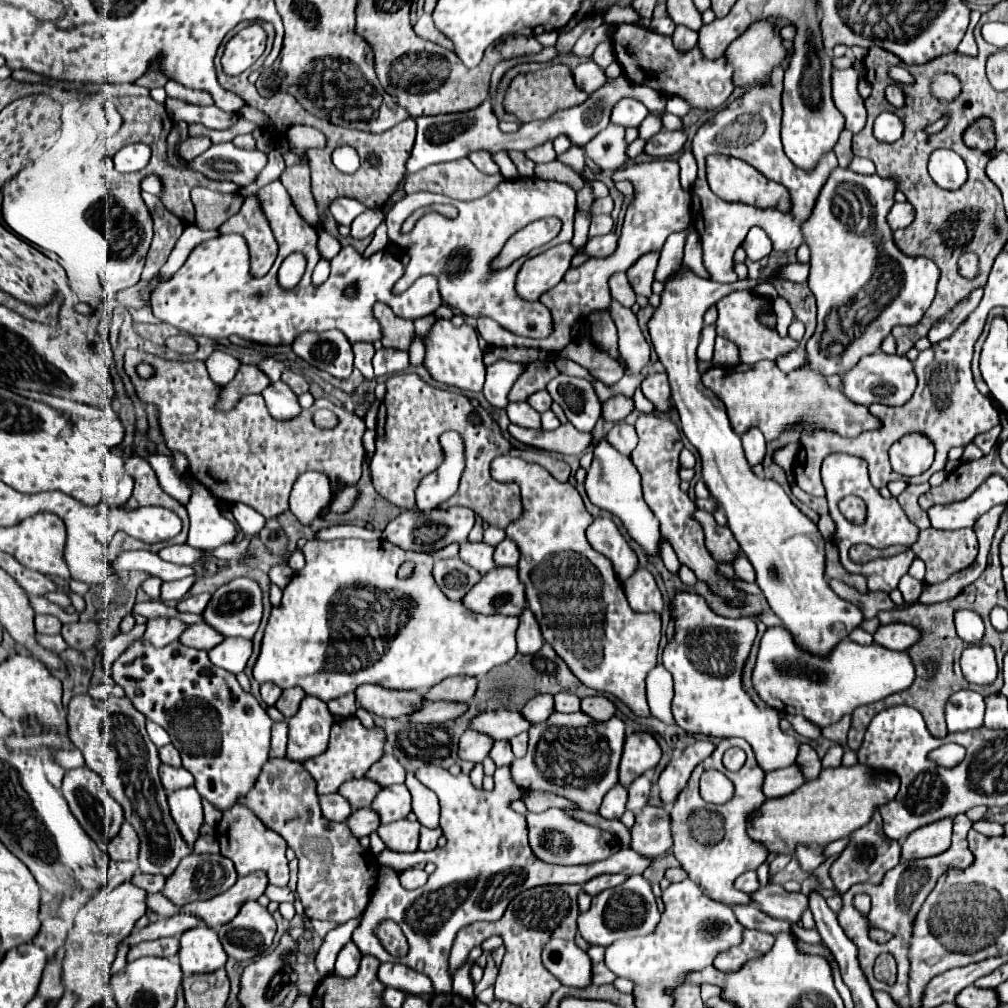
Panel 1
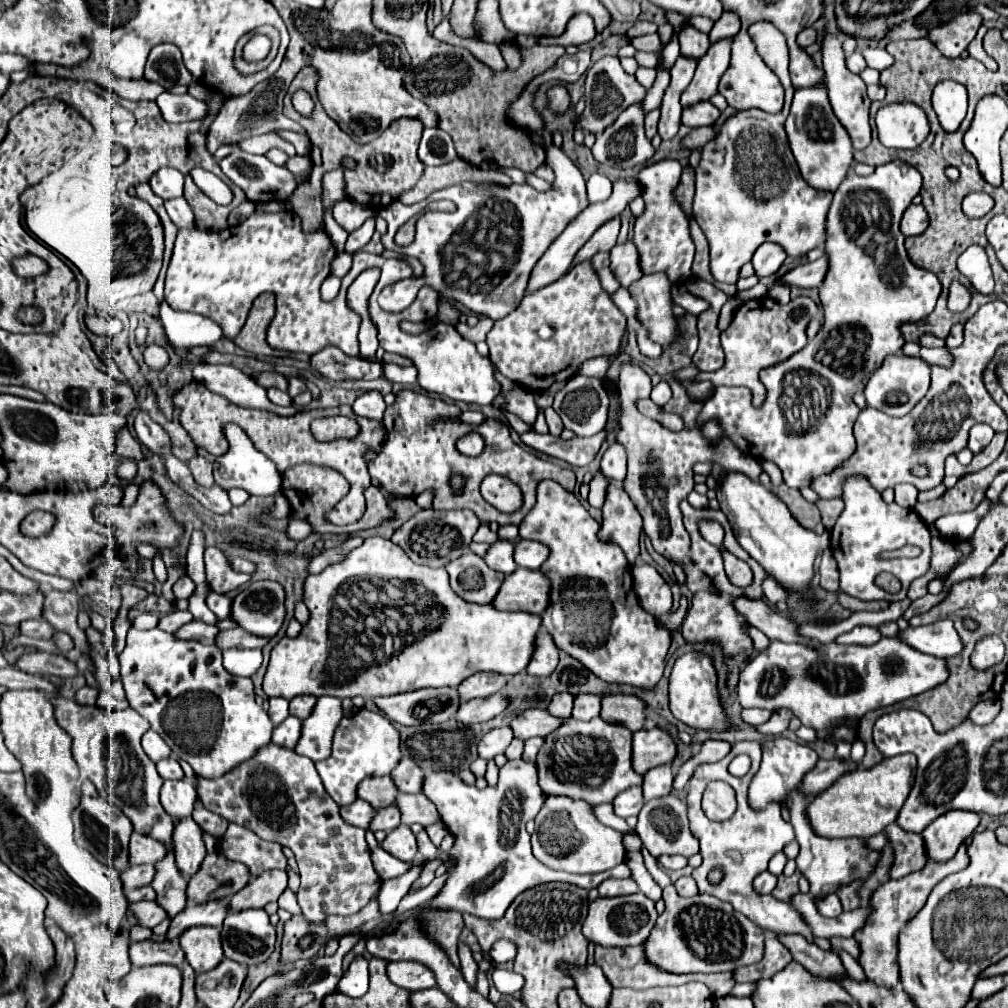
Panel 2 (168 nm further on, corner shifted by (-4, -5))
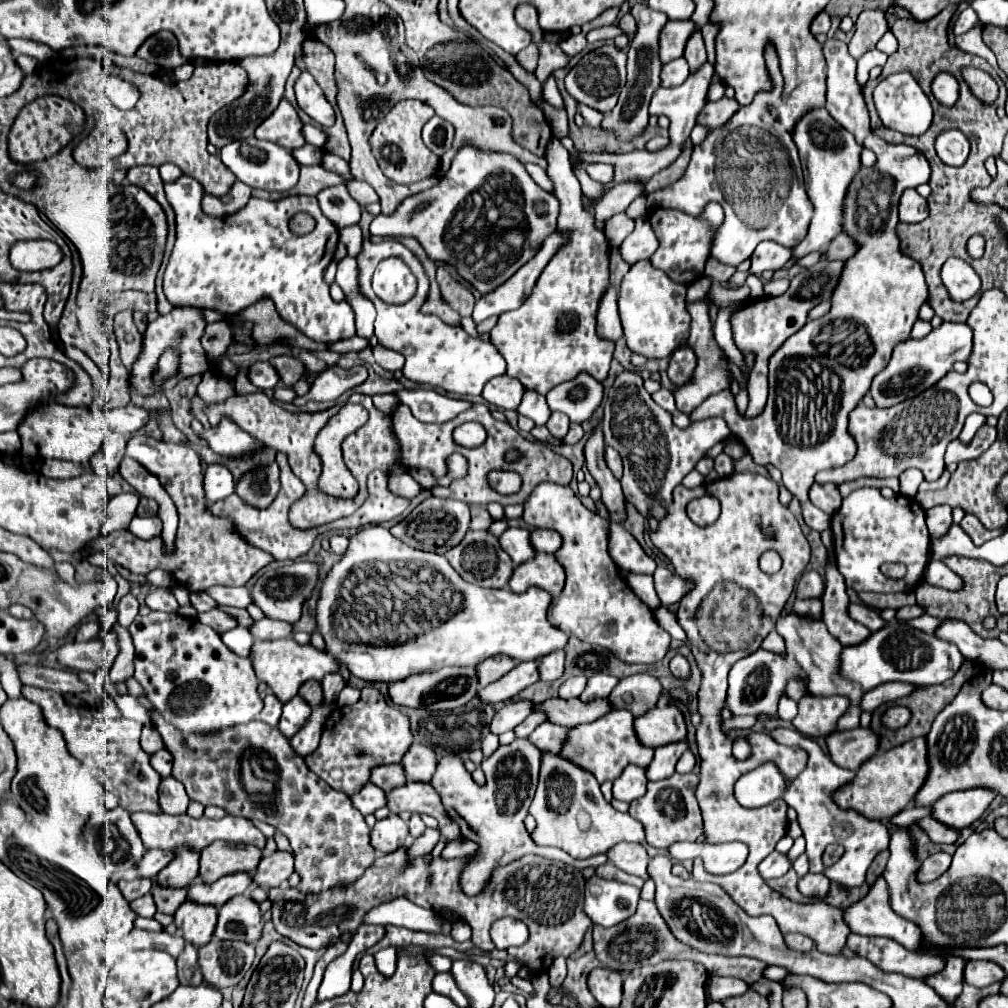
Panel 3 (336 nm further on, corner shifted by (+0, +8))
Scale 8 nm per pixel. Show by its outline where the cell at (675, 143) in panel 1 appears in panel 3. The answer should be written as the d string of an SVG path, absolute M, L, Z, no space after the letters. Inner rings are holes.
M722 97L716 103L706 103L704 109L700 111L696 123L714 131L714 129L722 127L734 115L734 111L738 111L738 107L740 105L734 103L734 99L728 99L728 97Z

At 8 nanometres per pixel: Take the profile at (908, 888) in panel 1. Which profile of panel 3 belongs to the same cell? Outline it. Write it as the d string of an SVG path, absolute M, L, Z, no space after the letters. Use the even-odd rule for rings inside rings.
M938 851L938 853L932 853L930 857L926 857L916 873L916 879L920 883L928 883L928 881L934 881L938 879L938 875L942 875L948 867L950 867L950 861L952 861L952 855L946 853L946 851Z

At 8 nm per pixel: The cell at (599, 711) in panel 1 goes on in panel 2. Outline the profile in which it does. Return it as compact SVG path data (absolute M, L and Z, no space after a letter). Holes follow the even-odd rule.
M628 694L604 696L600 716L610 724L622 724L628 730L636 732L646 722L646 702L638 696Z

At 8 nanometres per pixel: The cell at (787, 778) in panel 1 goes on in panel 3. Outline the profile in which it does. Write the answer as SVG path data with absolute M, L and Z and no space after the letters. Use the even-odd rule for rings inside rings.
M862 727L844 733L834 731L826 737L826 743L832 761L850 771L858 771L858 767L878 751L878 737Z

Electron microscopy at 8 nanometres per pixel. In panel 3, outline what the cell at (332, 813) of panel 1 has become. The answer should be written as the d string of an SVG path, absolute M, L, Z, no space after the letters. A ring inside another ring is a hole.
M366 783L358 793L354 793L352 797L352 805L362 813L362 815L370 815L376 809L386 805L386 793L380 791L378 787L374 787L372 783Z

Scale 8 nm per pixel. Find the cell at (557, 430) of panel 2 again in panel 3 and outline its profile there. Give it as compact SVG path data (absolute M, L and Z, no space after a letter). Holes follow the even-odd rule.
M552 411L550 419L548 419L548 423L546 423L548 431L552 433L552 437L558 437L558 439L566 437L566 433L568 433L568 425L570 425L570 419L568 419L566 415L558 413L558 411Z

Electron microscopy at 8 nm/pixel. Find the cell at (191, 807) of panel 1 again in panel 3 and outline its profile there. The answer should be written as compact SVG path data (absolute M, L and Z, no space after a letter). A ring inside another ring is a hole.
M190 847L174 849L174 859L158 873L158 883L170 887L184 887L198 875L200 855Z

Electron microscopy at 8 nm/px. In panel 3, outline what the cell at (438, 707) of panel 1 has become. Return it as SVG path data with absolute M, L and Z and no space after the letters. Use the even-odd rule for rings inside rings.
M526 661L518 663L510 673L506 673L502 679L486 685L476 693L476 697L482 703L504 703L514 699L524 687L532 685L538 681L538 663L536 661Z

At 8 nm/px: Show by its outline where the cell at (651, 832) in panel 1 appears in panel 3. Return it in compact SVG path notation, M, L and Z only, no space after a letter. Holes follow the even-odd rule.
M674 773L668 779L650 781L646 795L630 803L630 815L644 825L648 845L658 847L658 849L668 849L676 841L698 841L700 839L702 815L700 815L698 801L694 797L696 785L698 785L698 775Z

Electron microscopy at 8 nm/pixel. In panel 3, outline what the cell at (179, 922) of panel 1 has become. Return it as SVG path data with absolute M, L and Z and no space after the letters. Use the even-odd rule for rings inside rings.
M232 873L214 883L194 881L188 887L188 901L194 901L198 905L222 907L222 903L226 903L234 895L244 893L250 883L252 883L252 877L248 873Z

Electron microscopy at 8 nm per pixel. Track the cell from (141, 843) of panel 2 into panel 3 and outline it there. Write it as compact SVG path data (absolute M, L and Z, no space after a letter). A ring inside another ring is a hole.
M132 813L132 823L144 843L146 849L176 849L178 845L192 845L194 851L200 851L202 847L210 845L216 839L222 839L226 843L242 843L242 845L254 845L258 849L264 849L266 845L266 837L258 831L258 827L254 827L252 821L242 819L242 817L234 817L234 815L226 815L224 819L192 819L188 815L166 815L166 813Z

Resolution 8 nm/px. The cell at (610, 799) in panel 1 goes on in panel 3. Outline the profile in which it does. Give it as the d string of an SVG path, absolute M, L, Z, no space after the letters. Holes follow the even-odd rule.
M626 767L622 775L614 781L614 799L632 803L634 799L640 799L646 793L646 775L642 767Z

